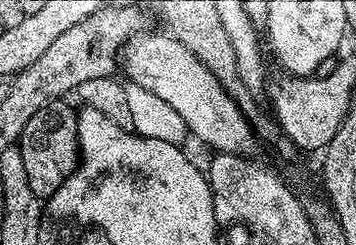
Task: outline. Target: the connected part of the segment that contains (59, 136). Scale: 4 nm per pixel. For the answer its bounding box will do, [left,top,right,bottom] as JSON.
[17,99,79,198]

